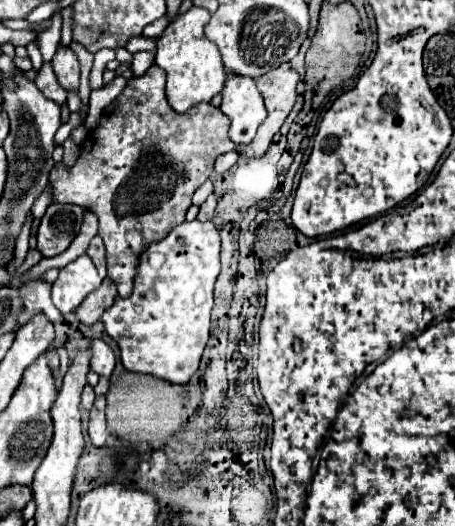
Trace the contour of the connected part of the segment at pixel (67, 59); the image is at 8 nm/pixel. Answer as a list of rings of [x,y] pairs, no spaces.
[[[58,46],[56,56],[52,58],[52,66],[54,66],[54,72],[58,76],[60,86],[68,92],[76,92],[78,82],[80,82],[80,64],[78,64],[76,54],[70,48]]]

